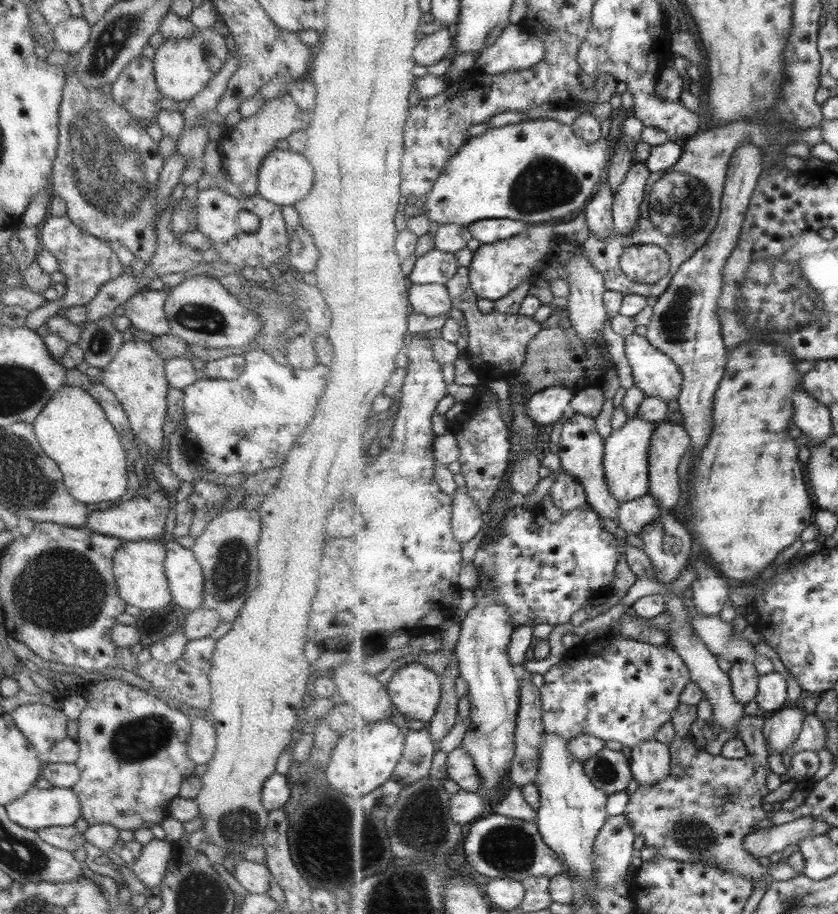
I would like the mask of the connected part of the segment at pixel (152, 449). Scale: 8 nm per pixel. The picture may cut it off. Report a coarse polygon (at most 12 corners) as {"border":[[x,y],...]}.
{"border":[[125,342],[103,369],[149,457],[164,456],[168,379],[150,342]]}

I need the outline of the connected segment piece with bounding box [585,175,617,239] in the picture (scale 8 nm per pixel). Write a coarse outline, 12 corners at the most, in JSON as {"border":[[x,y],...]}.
{"border":[[607,178],[585,211],[604,239],[616,233],[614,193]]}

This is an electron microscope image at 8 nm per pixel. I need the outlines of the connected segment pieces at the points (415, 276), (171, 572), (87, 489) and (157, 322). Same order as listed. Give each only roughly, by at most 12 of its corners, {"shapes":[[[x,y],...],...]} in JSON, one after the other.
{"shapes":[[[435,247],[419,258],[416,285],[447,285],[461,266],[454,252]],[[171,537],[165,574],[174,603],[203,604],[205,580],[194,551]],[[62,385],[33,422],[86,505],[128,491],[121,436],[88,390]],[[144,288],[125,303],[132,327],[153,335],[171,332],[168,292]]]}

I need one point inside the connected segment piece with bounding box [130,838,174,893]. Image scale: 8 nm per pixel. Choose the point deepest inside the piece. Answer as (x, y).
(151, 866)

